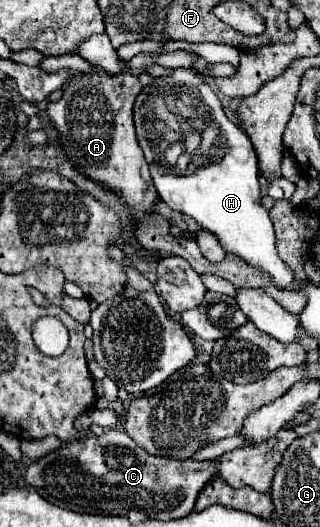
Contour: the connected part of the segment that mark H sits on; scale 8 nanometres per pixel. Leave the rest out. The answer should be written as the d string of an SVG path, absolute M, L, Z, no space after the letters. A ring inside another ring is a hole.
M174 69L170 77L158 77L154 79L154 85L144 87L142 93L136 99L134 105L134 123L136 123L136 135L140 141L140 147L144 151L146 163L150 167L150 177L156 187L158 199L164 201L170 209L180 211L182 215L194 217L202 229L214 233L222 247L234 255L240 255L246 263L254 267L262 267L278 287L286 289L288 285L294 287L294 275L288 269L288 265L278 257L276 253L276 237L274 227L268 217L268 211L260 203L260 185L258 185L258 161L254 147L250 139L238 129L222 111L222 103L218 101L216 93L204 83L204 77L196 69ZM156 99L162 99L176 115L176 121L180 123L180 131L166 133L168 141L162 141L162 121L156 119L152 103Z

